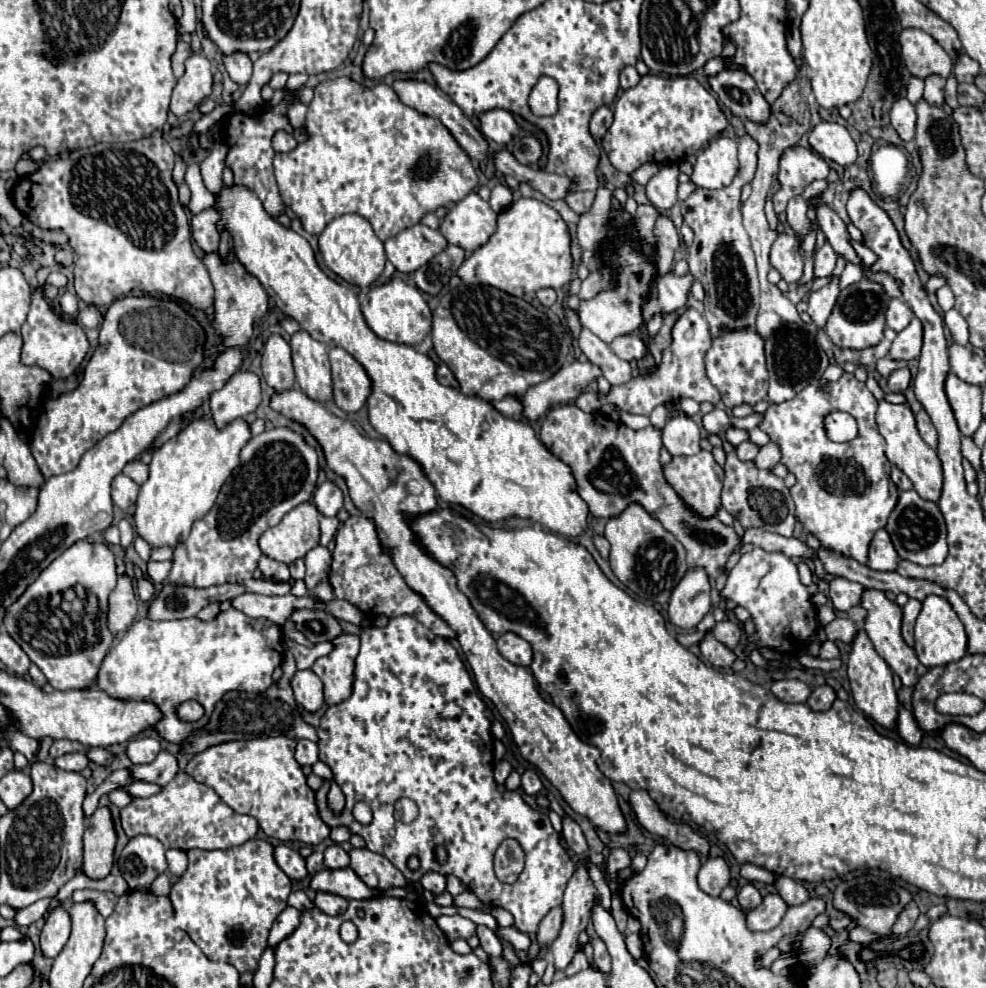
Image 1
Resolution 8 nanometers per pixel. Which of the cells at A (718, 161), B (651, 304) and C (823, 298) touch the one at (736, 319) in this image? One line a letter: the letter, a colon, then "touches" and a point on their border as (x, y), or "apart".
A: touches (732, 179)
B: touches (692, 274)
C: apart

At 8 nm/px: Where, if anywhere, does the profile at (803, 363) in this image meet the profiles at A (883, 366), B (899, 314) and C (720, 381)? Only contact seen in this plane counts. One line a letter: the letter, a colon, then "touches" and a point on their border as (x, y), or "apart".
A: apart
B: apart
C: touches (766, 368)

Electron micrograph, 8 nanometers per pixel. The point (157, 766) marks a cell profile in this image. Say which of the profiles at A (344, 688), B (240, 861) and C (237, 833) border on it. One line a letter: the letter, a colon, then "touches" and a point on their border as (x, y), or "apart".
A: apart
B: apart
C: touches (172, 779)

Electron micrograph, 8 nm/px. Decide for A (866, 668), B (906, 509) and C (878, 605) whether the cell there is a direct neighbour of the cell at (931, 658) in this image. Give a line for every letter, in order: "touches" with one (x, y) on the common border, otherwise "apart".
A: apart
B: apart
C: touches (918, 658)

